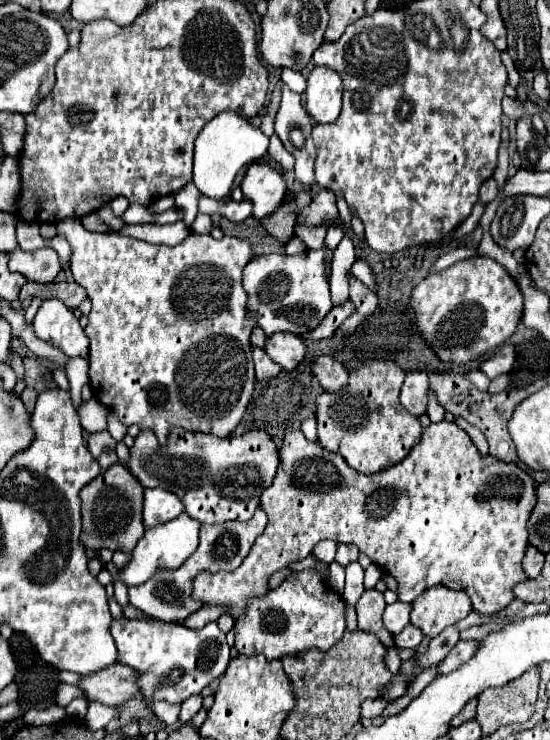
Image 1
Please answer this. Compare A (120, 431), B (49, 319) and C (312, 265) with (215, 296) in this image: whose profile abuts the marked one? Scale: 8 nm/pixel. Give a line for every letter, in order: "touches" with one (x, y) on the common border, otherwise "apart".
A: touches (118, 417)
B: touches (89, 342)
C: touches (247, 293)

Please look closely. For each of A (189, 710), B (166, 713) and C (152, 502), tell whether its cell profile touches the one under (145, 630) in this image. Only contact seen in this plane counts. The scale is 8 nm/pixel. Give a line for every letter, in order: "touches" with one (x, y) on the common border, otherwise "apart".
A: touches (190, 696)
B: touches (161, 700)
C: apart

